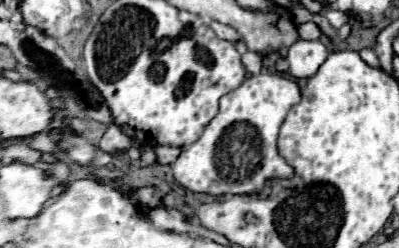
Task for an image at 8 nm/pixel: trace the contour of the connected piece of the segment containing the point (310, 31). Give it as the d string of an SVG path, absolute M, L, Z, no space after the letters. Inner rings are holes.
M313 22L299 24L297 30L299 30L299 34L301 34L303 40L319 40L319 36L321 36L321 30L319 30L317 24L313 24Z

